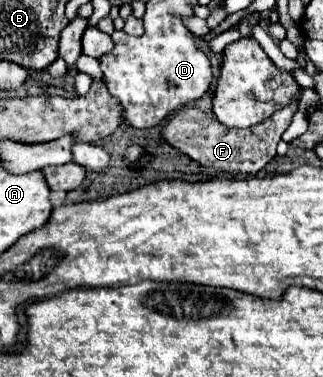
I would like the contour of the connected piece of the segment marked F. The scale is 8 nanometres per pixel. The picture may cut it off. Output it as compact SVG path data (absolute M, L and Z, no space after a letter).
M301 92L297 100L283 106L279 112L275 112L271 118L263 120L261 124L255 124L251 128L227 128L215 118L207 116L203 110L195 106L183 106L179 108L171 120L161 128L161 138L177 148L181 154L189 156L197 164L209 168L215 174L227 174L227 176L253 176L257 174L265 164L269 164L275 158L275 148L281 140L281 134L291 124L293 114L297 112Z

